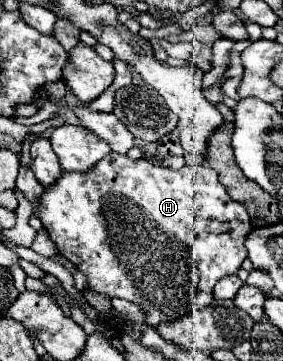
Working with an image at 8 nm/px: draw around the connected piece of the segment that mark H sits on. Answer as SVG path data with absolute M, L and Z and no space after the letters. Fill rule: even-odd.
M110 152L104 160L100 160L94 166L94 172L86 172L86 174L78 174L78 172L64 172L62 178L58 180L58 184L54 184L54 188L46 188L42 198L40 198L40 208L34 210L34 214L42 220L46 232L50 234L52 242L56 244L58 252L70 260L86 278L88 278L88 288L92 292L110 296L110 298L124 298L130 300L134 304L140 306L140 310L146 316L146 324L150 326L158 326L162 322L174 322L190 312L202 310L206 306L212 304L212 288L214 284L222 278L222 276L230 276L236 274L242 268L242 262L246 258L246 248L244 248L244 240L250 234L250 218L248 212L242 204L234 202L228 194L226 188L220 184L216 170L206 168L206 166L184 166L182 170L170 170L170 168L154 168L146 158L142 160L130 160L128 156L118 156L116 152Z

